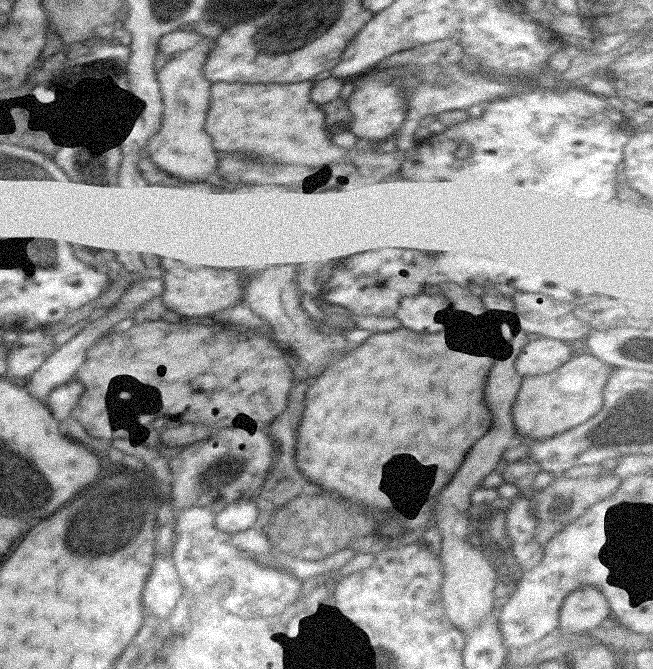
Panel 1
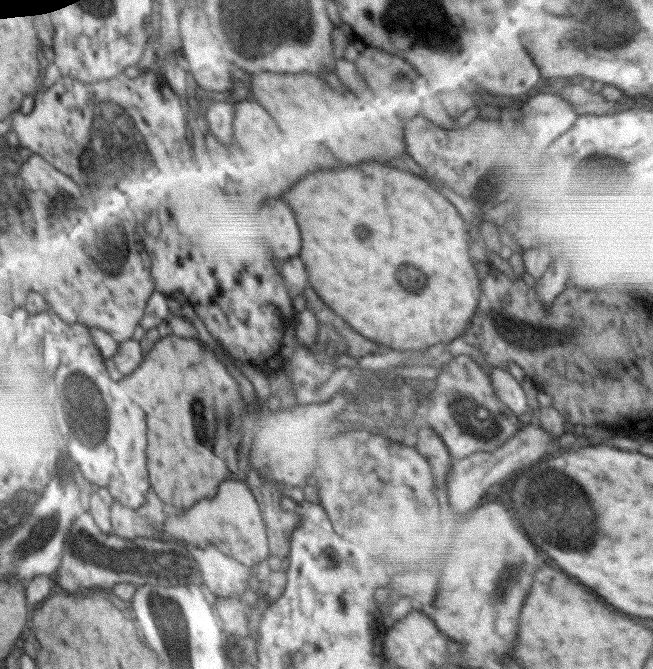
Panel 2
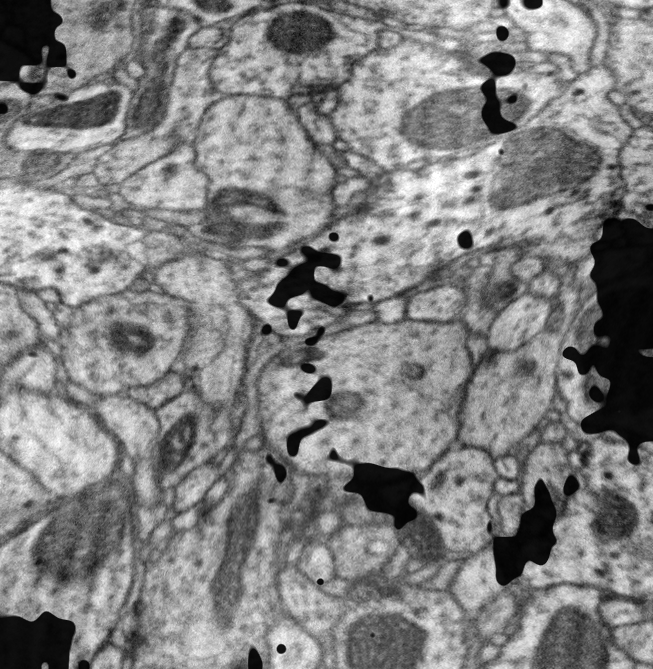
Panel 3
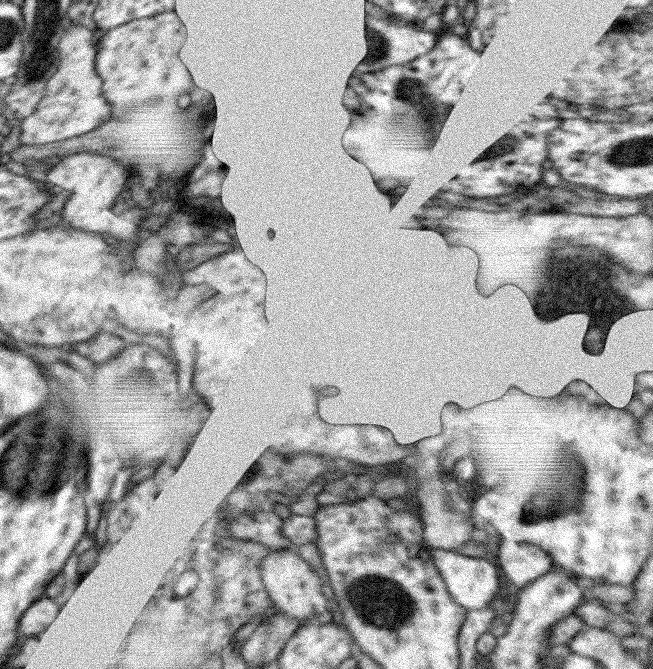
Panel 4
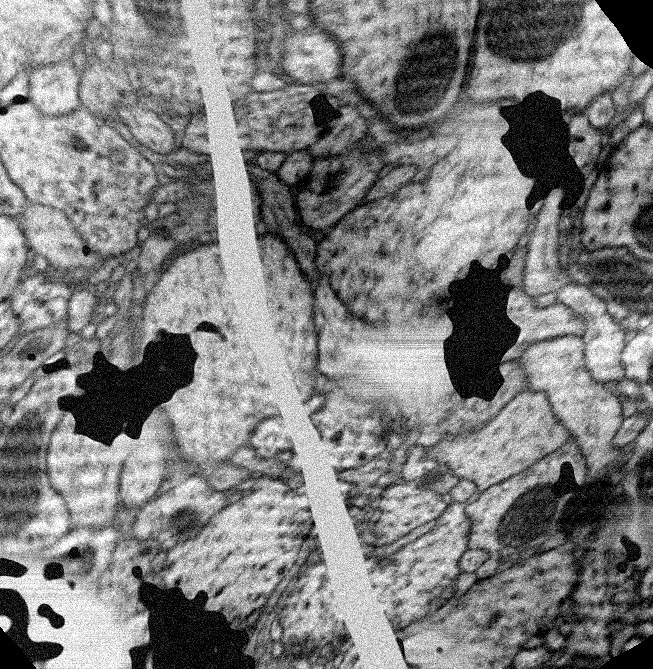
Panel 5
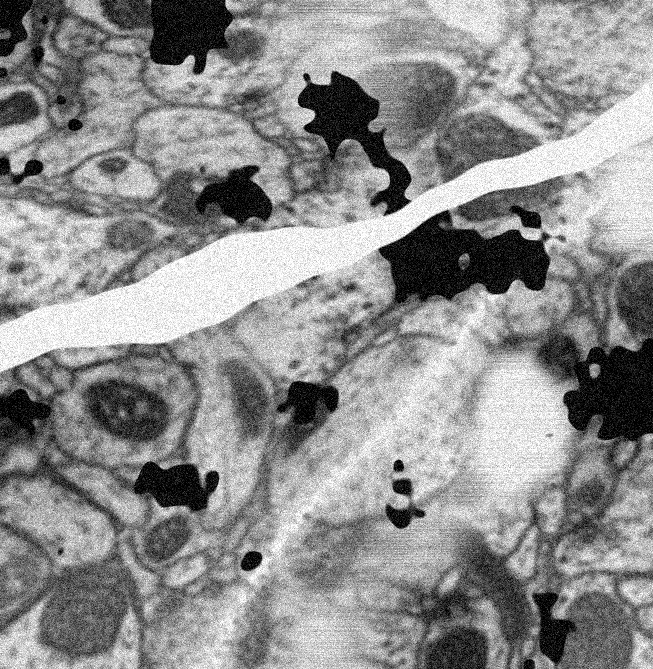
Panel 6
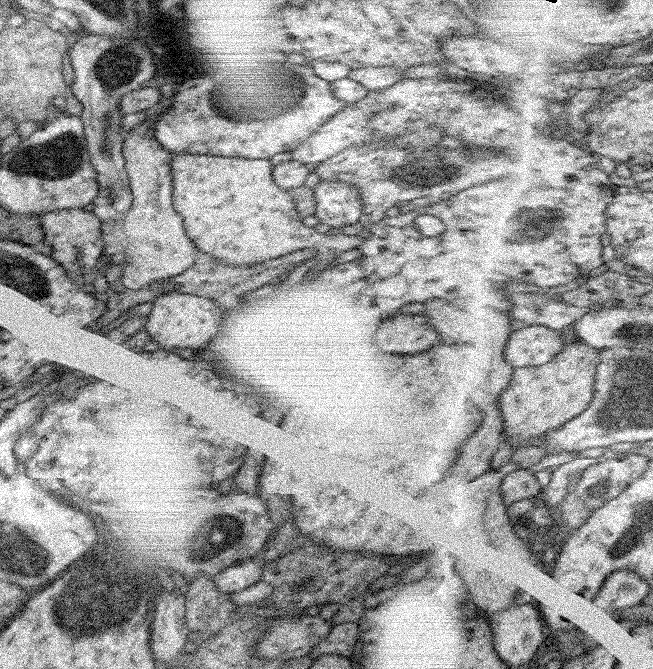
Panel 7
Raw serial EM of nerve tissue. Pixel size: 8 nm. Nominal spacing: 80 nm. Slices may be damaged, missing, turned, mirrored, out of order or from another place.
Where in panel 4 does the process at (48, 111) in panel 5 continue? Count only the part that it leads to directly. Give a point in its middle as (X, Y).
(318, 648)

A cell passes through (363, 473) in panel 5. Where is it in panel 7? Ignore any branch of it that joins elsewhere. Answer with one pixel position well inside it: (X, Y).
(235, 213)

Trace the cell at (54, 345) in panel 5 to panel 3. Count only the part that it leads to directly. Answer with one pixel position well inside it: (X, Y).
(548, 475)

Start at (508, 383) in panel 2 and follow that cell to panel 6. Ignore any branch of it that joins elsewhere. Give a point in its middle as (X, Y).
(179, 575)

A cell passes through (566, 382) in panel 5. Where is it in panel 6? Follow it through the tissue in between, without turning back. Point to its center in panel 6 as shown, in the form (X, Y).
(119, 174)

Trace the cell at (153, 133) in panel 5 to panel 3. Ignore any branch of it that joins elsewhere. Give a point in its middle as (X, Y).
(294, 656)

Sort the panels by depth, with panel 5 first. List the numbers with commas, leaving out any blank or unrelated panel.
5, 1, 7, 4, 2, 3, 6

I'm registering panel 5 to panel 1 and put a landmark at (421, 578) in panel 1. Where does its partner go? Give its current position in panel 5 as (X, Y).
(109, 224)

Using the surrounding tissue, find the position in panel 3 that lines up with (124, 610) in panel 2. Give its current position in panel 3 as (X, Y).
(115, 65)

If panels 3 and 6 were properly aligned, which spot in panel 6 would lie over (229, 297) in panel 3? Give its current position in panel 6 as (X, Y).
(242, 352)

